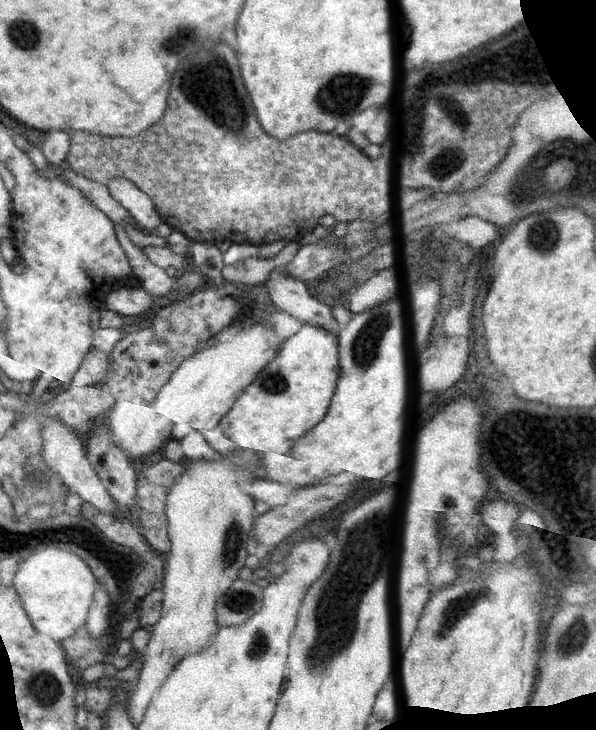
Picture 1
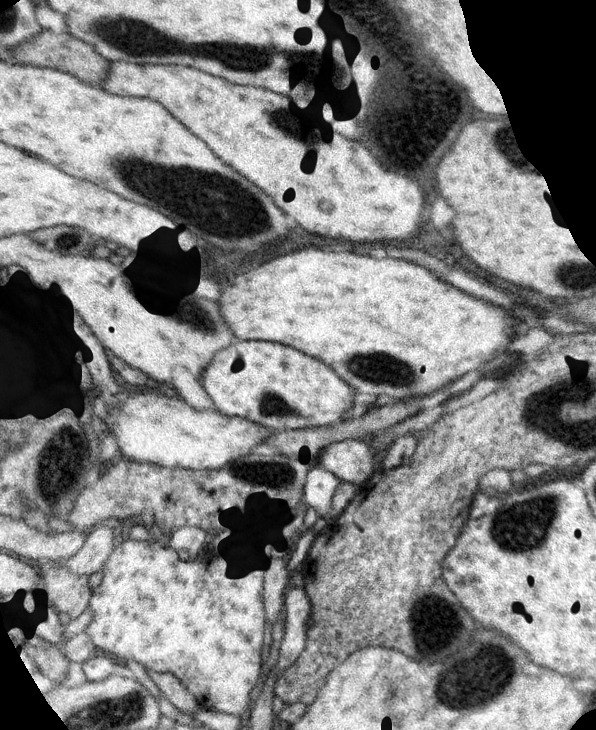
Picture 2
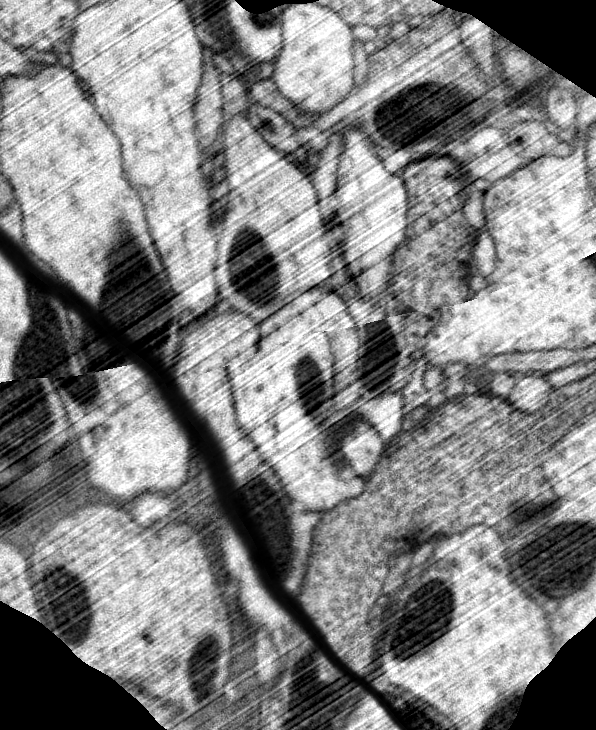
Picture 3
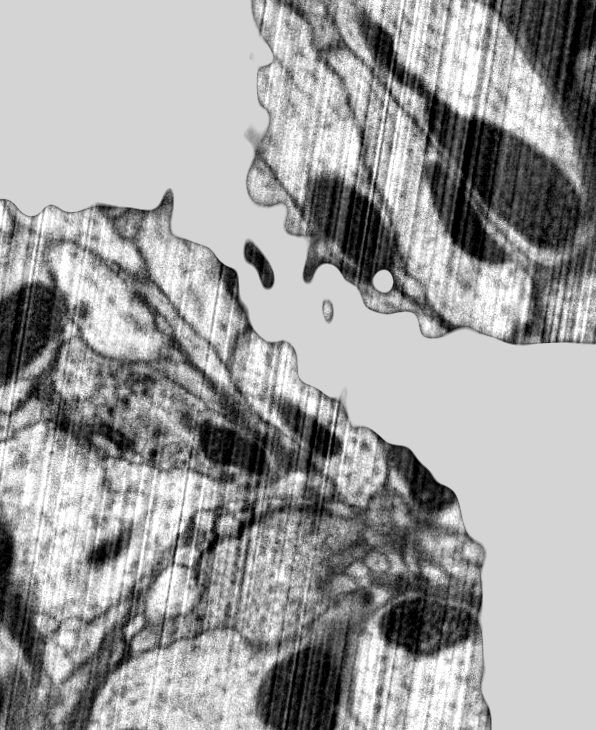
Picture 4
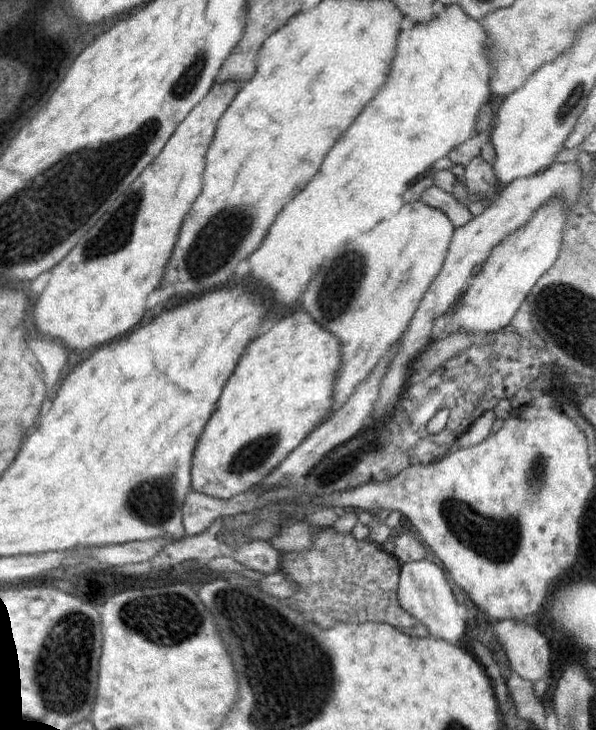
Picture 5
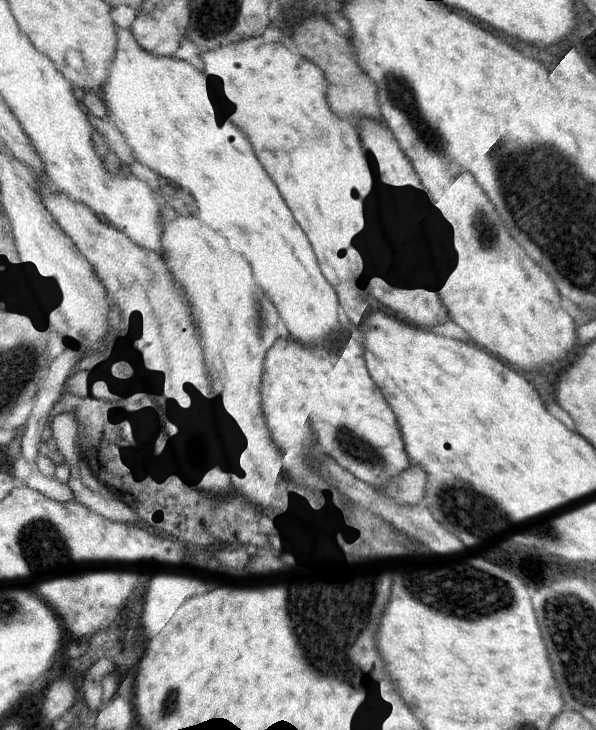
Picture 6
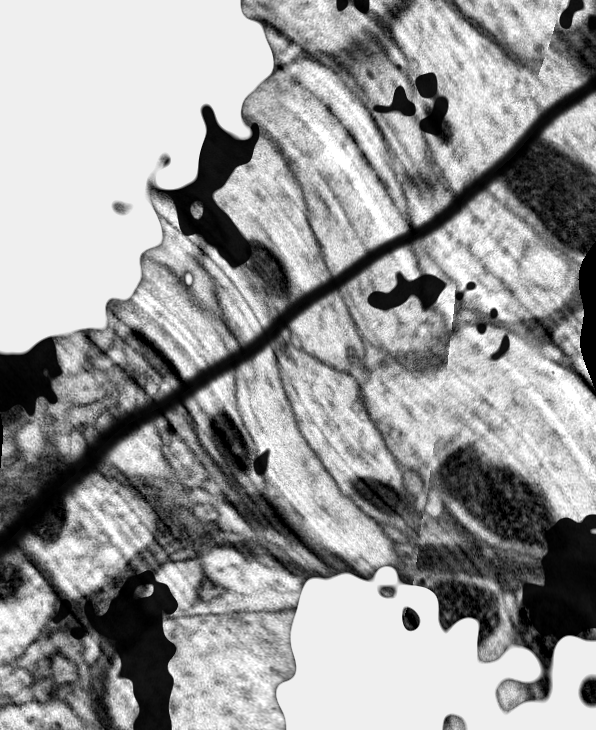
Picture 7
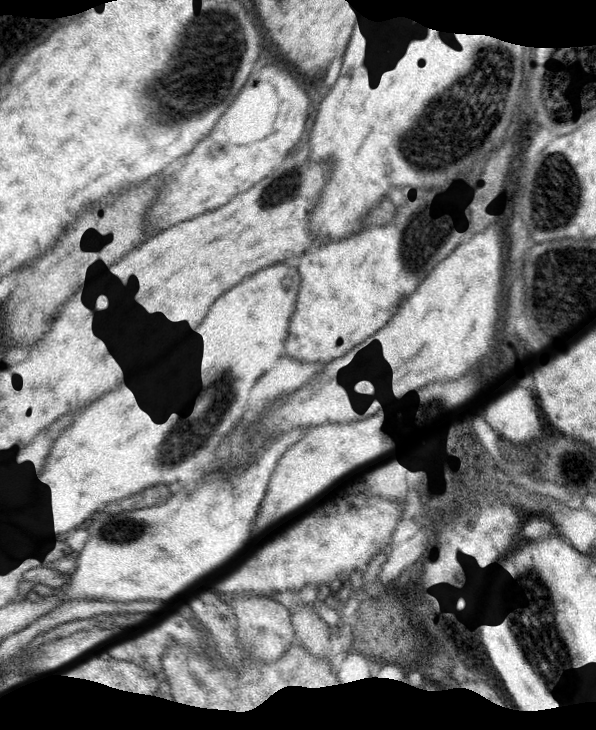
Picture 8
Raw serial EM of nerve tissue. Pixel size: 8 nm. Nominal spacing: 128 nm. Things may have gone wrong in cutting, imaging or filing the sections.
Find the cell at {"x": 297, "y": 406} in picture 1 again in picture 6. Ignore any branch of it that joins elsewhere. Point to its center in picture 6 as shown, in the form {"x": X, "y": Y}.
{"x": 304, "y": 395}

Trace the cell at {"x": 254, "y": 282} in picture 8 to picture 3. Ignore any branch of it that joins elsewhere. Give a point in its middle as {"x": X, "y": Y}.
{"x": 139, "y": 52}

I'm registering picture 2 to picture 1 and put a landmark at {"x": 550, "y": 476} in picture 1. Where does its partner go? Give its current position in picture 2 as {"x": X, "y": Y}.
{"x": 385, "y": 104}

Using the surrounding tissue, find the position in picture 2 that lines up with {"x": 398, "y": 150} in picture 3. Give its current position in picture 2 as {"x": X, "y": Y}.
{"x": 93, "y": 452}

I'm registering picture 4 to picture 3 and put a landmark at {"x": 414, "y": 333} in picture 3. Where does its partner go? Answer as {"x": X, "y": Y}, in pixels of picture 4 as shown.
{"x": 184, "y": 458}

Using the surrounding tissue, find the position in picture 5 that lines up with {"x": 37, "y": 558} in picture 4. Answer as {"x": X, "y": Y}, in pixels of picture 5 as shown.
{"x": 552, "y": 542}

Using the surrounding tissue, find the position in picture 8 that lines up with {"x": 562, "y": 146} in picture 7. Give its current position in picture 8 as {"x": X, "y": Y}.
{"x": 115, "y": 86}

